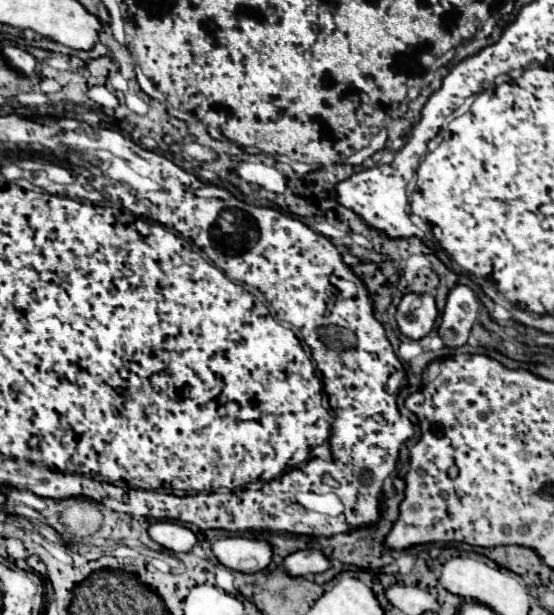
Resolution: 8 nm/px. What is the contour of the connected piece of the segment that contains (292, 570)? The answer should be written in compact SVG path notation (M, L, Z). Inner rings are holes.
M305 549L305 551L297 551L293 555L289 555L285 559L285 569L289 575L297 577L297 575L309 575L309 573L323 573L333 565L333 561L315 549Z

